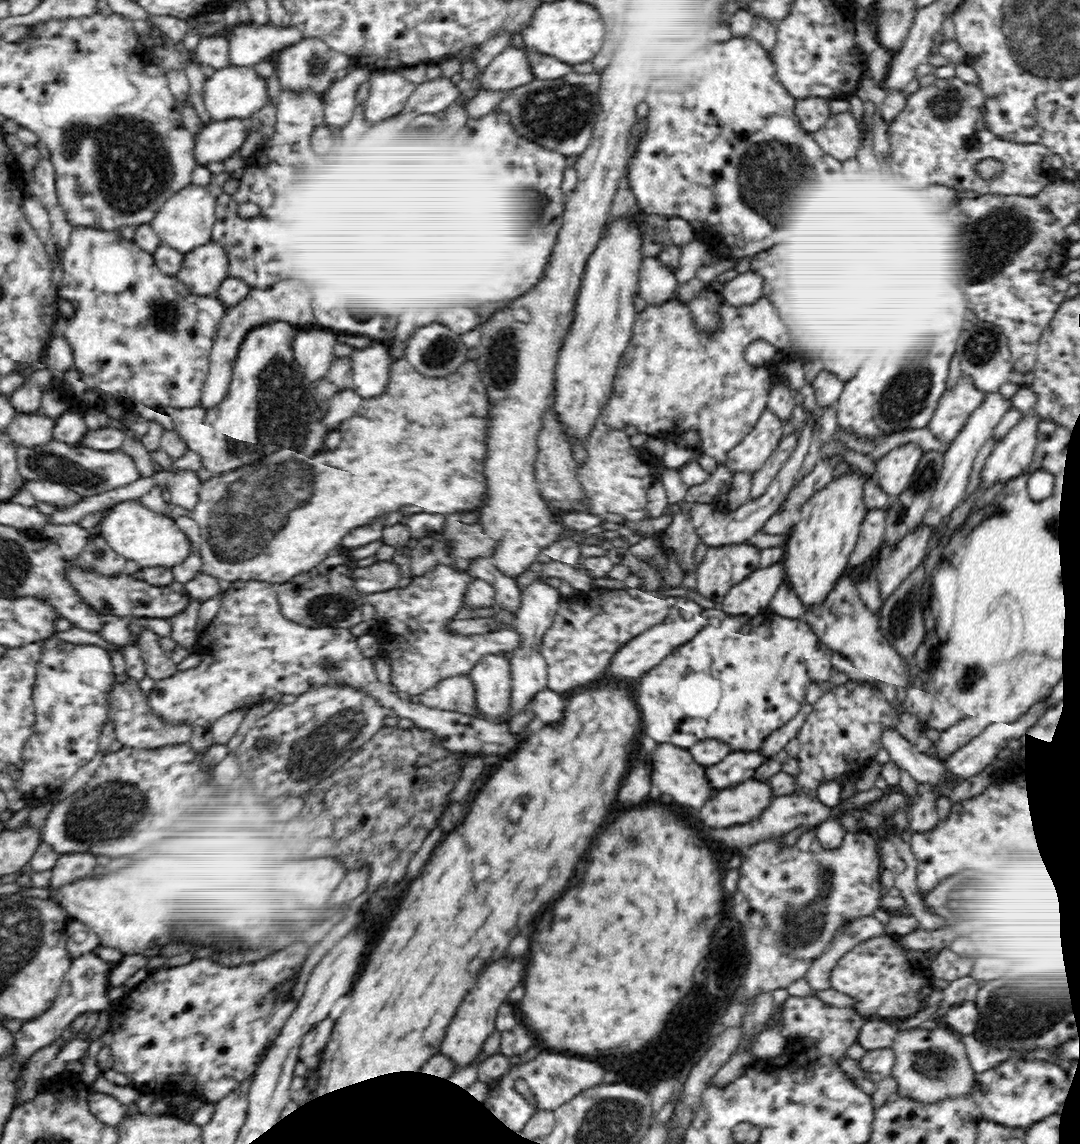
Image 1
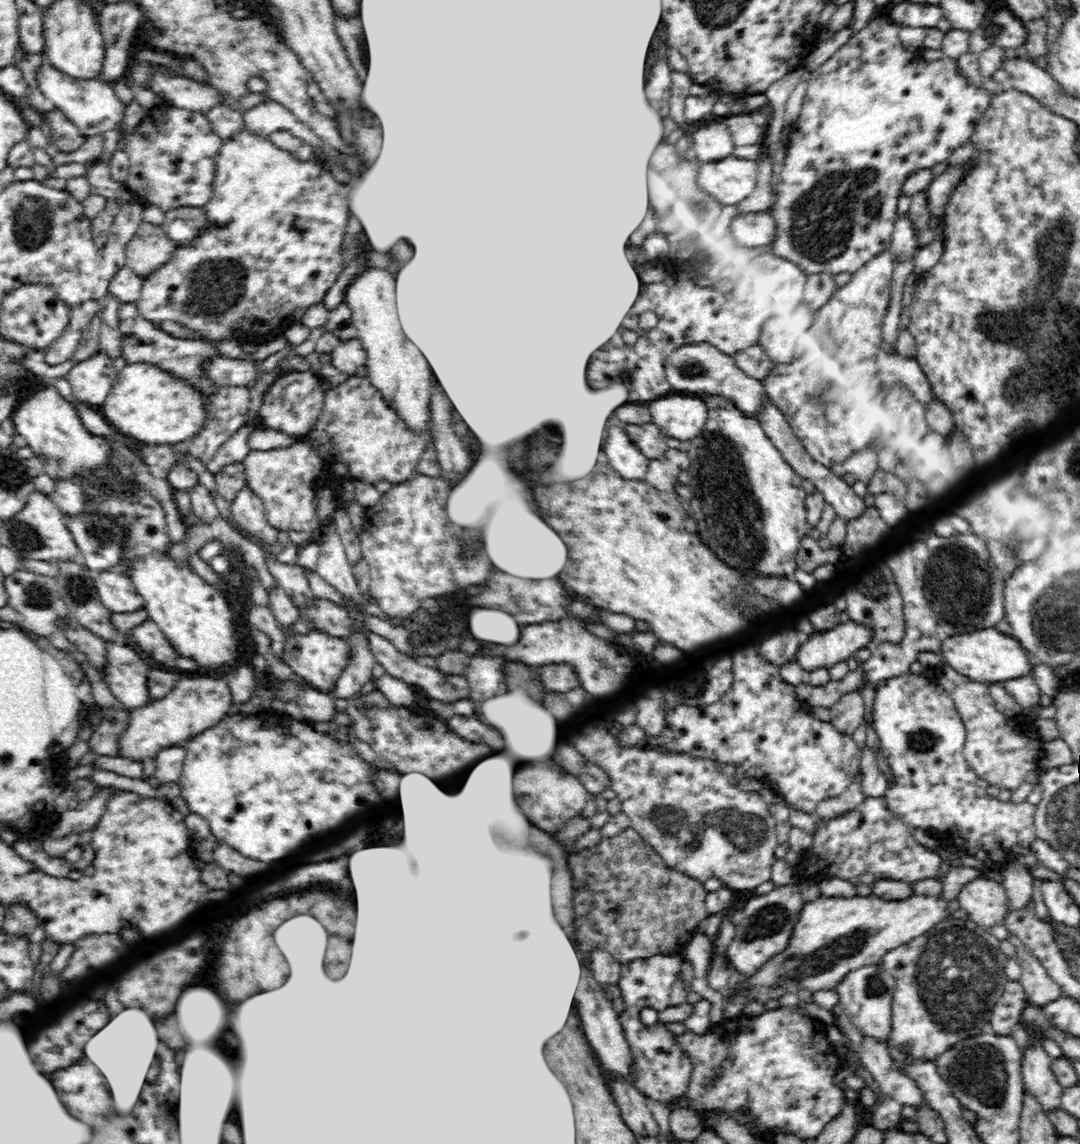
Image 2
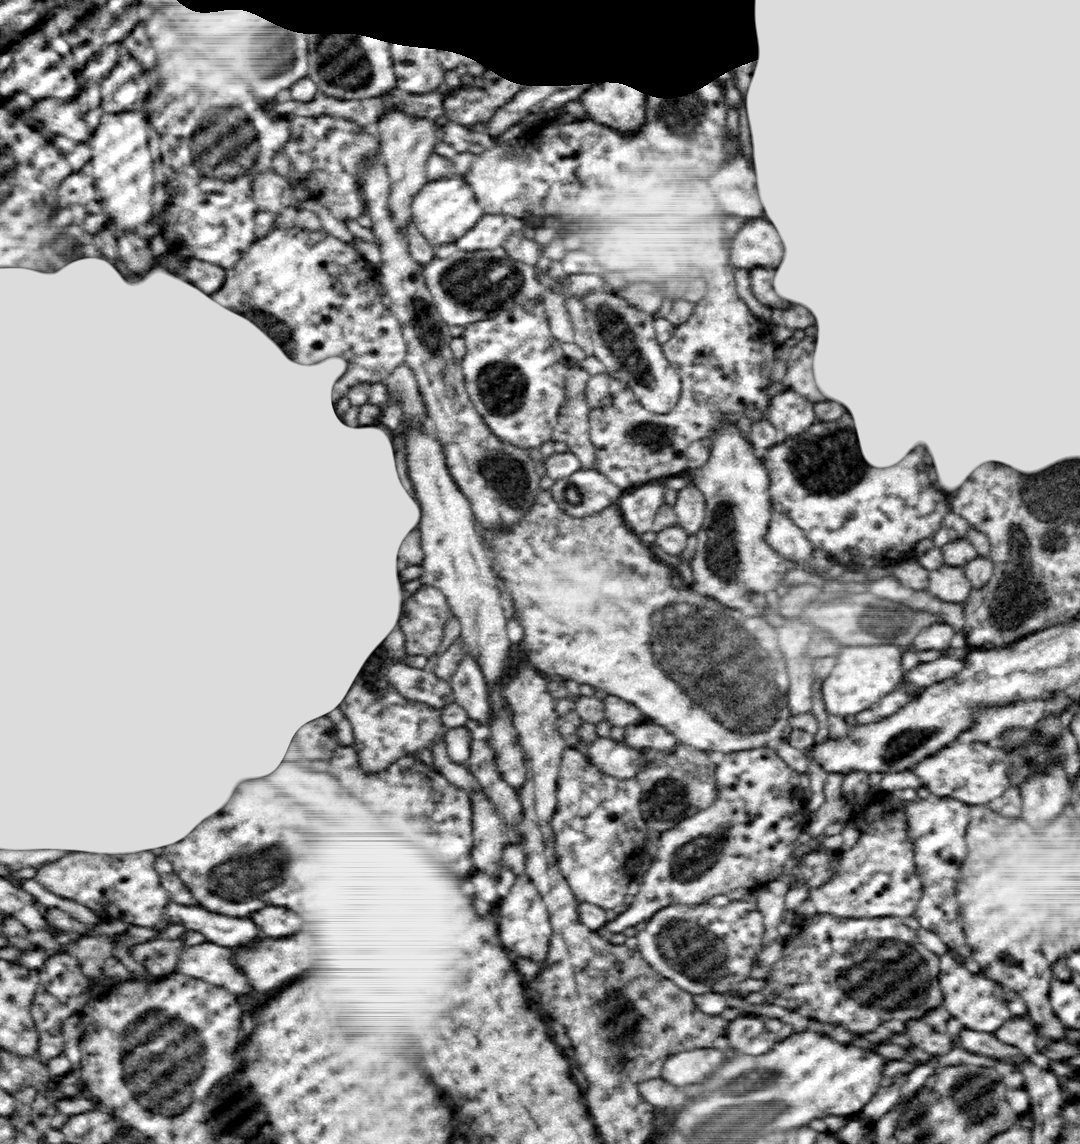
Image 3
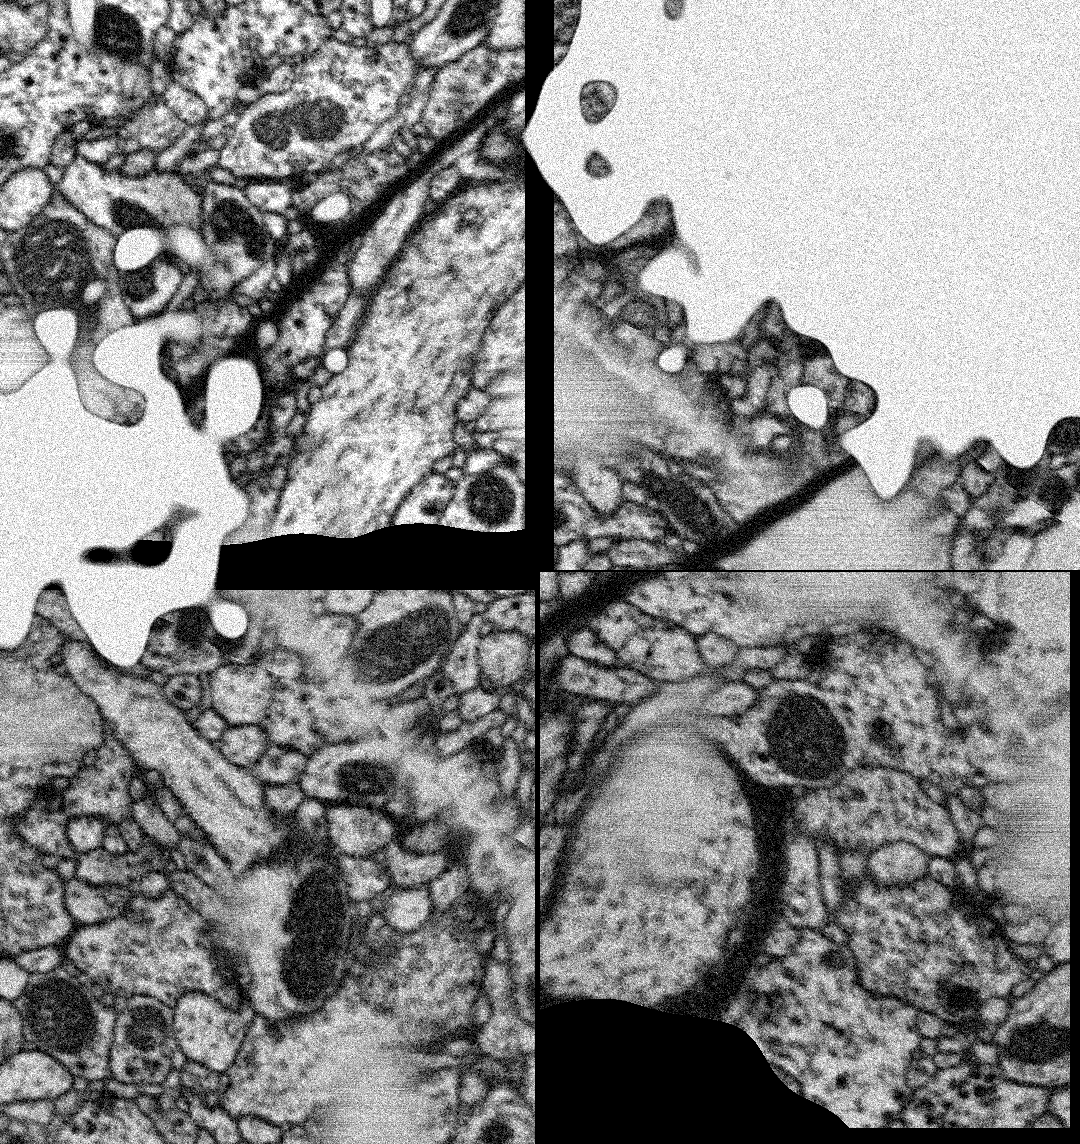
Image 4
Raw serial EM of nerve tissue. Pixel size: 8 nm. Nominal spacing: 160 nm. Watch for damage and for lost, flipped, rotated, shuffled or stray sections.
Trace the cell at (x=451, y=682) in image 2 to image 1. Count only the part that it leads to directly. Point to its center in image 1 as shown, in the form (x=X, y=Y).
(x=577, y=576)

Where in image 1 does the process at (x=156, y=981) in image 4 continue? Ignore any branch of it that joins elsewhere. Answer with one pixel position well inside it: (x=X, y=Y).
(x=56, y=494)

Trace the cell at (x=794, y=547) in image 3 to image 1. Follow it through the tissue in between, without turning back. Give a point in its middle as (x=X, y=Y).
(x=288, y=300)

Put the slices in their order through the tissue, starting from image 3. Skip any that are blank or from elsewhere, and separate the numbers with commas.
3, 1, 2, 4

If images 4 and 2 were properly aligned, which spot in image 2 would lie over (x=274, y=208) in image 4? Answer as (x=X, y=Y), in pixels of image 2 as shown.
(x=729, y=906)

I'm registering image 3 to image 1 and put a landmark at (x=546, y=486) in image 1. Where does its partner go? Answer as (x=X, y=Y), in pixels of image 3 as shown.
(x=486, y=629)

